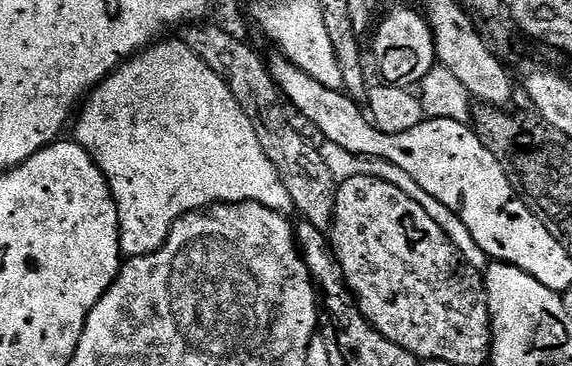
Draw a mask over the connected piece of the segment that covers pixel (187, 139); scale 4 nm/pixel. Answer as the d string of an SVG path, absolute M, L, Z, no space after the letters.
M156 41L150 47L143 48L139 54L132 55L130 59L120 63L112 75L102 79L99 86L84 98L73 123L73 128L75 127L74 142L81 144L91 155L93 161L101 169L115 198L119 214L119 250L127 257L151 255L154 251L160 251L163 242L169 237L173 225L182 215L188 215L191 211L201 211L215 203L260 203L285 216L290 216L295 211L293 197L289 197L289 189L285 189L277 169L273 169L273 161L269 161L265 157L265 153L261 149L261 141L257 141L254 125L249 121L249 117L245 117L245 113L241 113L241 105L237 105L237 101L225 85L225 81L221 77L217 77L217 73L213 73L213 69L209 69L209 65L205 65L205 61L201 61L201 57L197 57L197 53L193 53L193 49L189 49L186 43L182 41L163 42Z

